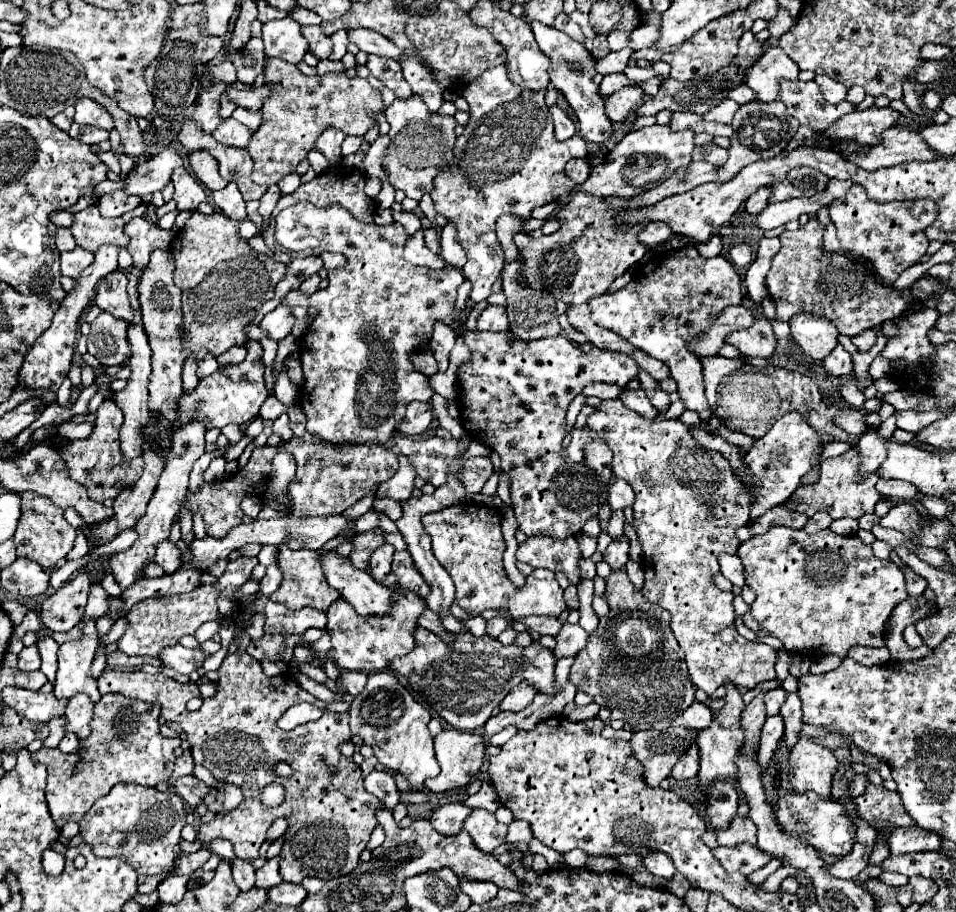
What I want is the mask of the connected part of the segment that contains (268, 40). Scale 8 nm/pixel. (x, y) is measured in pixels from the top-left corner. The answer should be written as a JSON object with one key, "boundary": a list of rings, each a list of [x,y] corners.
{"boundary":[[[289,16],[263,24],[263,42],[269,58],[281,58],[289,64],[299,64],[309,50],[301,26]]]}

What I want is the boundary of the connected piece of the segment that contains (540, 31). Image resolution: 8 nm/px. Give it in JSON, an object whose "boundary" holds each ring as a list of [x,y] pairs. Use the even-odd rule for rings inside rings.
{"boundary":[[[533,22],[531,24],[533,34],[537,38],[537,44],[541,48],[541,52],[551,60],[549,66],[549,78],[551,84],[565,94],[567,102],[571,104],[573,112],[579,118],[579,132],[583,136],[583,140],[587,142],[607,142],[613,134],[613,126],[611,120],[605,114],[605,96],[599,94],[599,84],[603,80],[603,76],[595,70],[595,60],[593,56],[587,52],[587,48],[581,42],[575,42],[573,38],[569,38],[565,32],[559,32],[553,26],[545,26],[541,22]]]}

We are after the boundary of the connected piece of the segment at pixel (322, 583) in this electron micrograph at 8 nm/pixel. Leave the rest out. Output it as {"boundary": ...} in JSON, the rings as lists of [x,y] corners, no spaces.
{"boundary":[[[285,544],[277,546],[277,566],[281,568],[283,572],[283,582],[281,586],[269,596],[273,602],[281,602],[285,604],[287,608],[291,610],[301,610],[305,606],[309,608],[317,608],[317,610],[327,610],[341,594],[331,588],[327,584],[327,580],[323,578],[323,572],[321,572],[321,566],[319,566],[319,558],[313,550],[307,550],[307,548],[301,548],[301,550],[291,550],[287,548]]]}

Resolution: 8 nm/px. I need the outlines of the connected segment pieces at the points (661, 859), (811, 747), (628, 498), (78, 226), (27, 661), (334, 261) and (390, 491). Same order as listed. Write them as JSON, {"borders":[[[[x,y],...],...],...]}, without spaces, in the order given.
{"borders":[[[[655,852],[655,854],[647,854],[643,858],[643,866],[653,874],[653,876],[661,876],[661,878],[671,878],[675,874],[675,866],[671,862],[671,858],[663,852]]],[[[801,738],[791,750],[789,782],[797,794],[815,792],[821,800],[831,798],[831,782],[837,772],[837,758],[809,738]]],[[[611,478],[611,482],[609,482],[609,490],[607,490],[607,494],[609,494],[609,504],[611,504],[611,508],[613,510],[623,510],[623,508],[627,508],[627,506],[633,506],[633,488],[625,482],[625,480],[619,480],[619,478]]],[[[89,206],[83,212],[73,214],[71,234],[77,244],[89,252],[95,252],[101,244],[127,246],[129,238],[123,232],[121,218],[103,218],[97,206]]],[[[35,644],[19,652],[19,670],[31,672],[31,670],[39,670],[39,666],[41,666],[41,656]]],[[[321,252],[319,254],[321,260],[323,260],[323,268],[325,270],[337,270],[337,268],[343,268],[347,258],[343,254],[331,254],[331,252]]],[[[399,458],[401,460],[401,468],[397,470],[397,474],[389,480],[385,480],[379,490],[377,490],[377,498],[393,498],[393,500],[407,500],[411,498],[413,492],[413,480],[417,478],[415,468],[407,462],[407,458]]]]}

